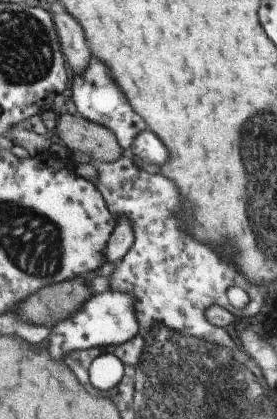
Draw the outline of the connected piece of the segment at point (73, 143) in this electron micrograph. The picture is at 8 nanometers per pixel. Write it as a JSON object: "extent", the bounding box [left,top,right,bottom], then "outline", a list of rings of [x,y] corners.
{"extent":[54,113,125,163],"outline":[[[78,113],[59,115],[54,134],[67,148],[104,163],[119,161],[124,156],[125,148],[111,128],[94,123]]]}

